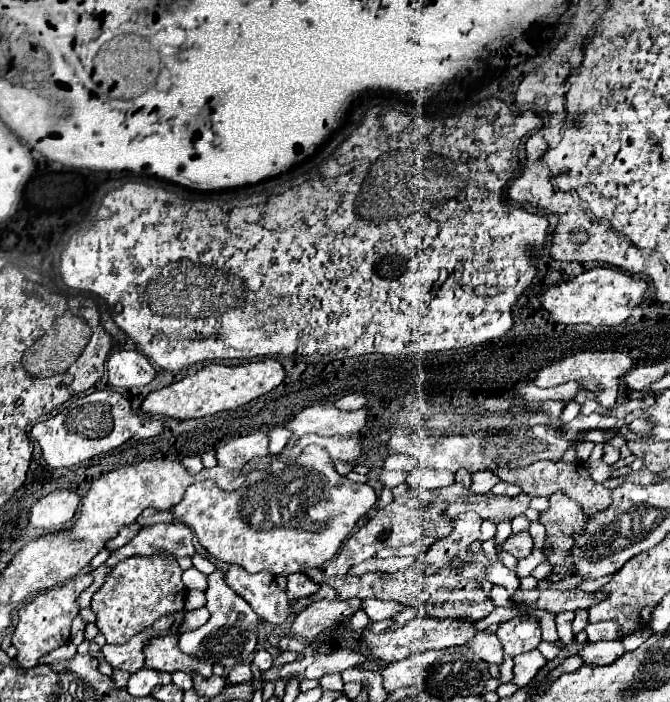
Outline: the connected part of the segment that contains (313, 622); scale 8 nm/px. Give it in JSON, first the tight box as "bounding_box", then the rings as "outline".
{"bounding_box":[292,600,359,642],"outline":[[[316,600],[296,616],[292,636],[312,642],[320,632],[342,624],[359,609],[358,600]]]}

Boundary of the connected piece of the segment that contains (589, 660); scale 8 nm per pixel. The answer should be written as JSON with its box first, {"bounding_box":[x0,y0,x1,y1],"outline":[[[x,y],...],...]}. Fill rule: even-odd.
{"bounding_box":[580,640,624,664],"outline":[[[614,640],[614,642],[588,642],[582,650],[580,650],[580,656],[584,658],[586,664],[612,664],[614,660],[618,660],[622,654],[624,654],[624,646],[620,640]]]}

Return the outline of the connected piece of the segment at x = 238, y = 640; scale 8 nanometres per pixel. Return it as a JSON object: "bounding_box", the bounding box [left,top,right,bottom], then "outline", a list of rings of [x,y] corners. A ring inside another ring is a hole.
{"bounding_box":[180,572,260,664],"outline":[[[214,572],[208,576],[208,590],[206,590],[206,608],[210,610],[210,620],[192,632],[186,632],[180,636],[180,648],[186,654],[198,654],[202,660],[210,662],[222,662],[222,664],[238,664],[252,656],[256,650],[256,628],[260,624],[258,616],[254,616],[254,610],[242,600],[236,592],[230,590],[230,586],[224,582],[222,572]]]}

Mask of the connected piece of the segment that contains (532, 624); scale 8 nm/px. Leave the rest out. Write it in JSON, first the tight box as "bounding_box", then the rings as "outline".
{"bounding_box":[496,616,540,656],"outline":[[[516,616],[504,624],[500,624],[496,632],[502,642],[504,656],[518,656],[538,648],[540,644],[540,622],[528,616]]]}

